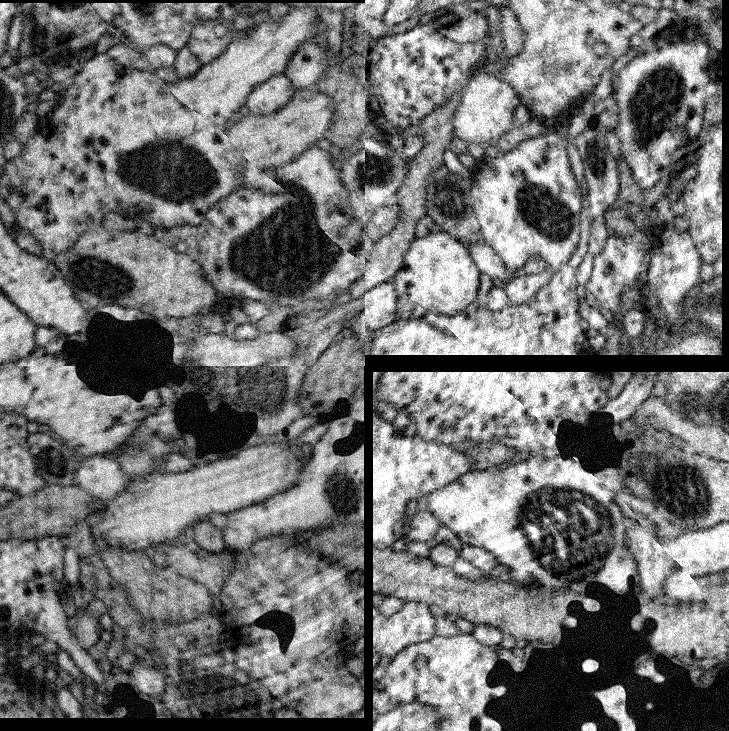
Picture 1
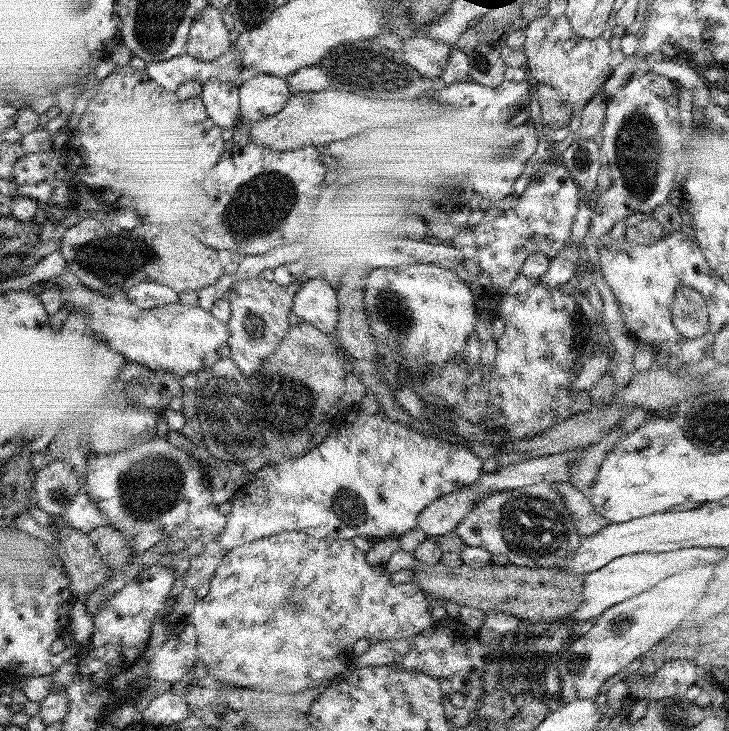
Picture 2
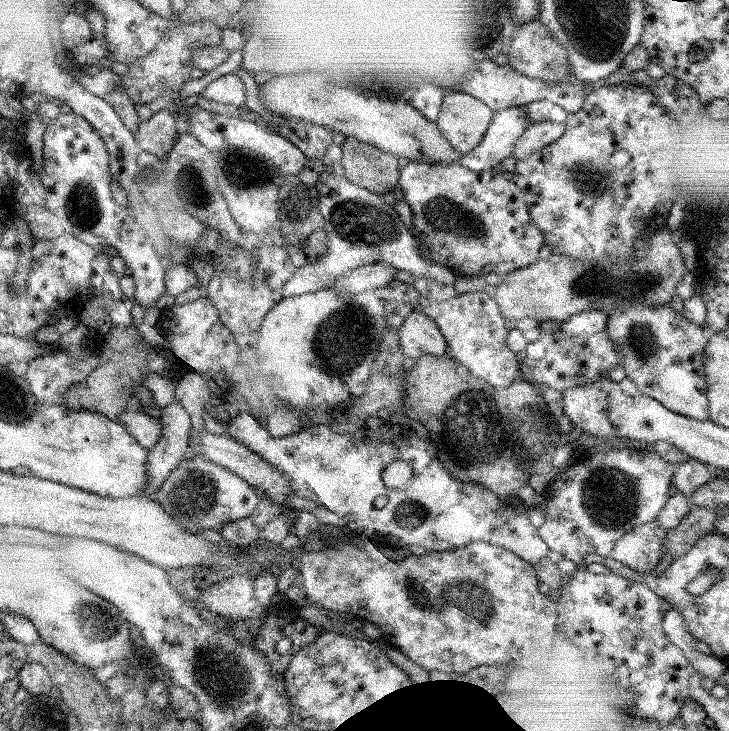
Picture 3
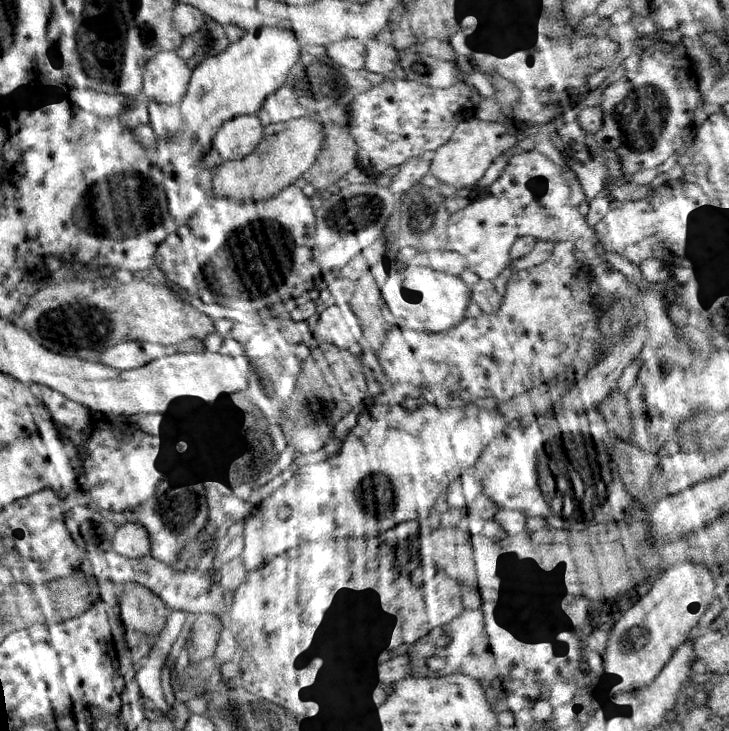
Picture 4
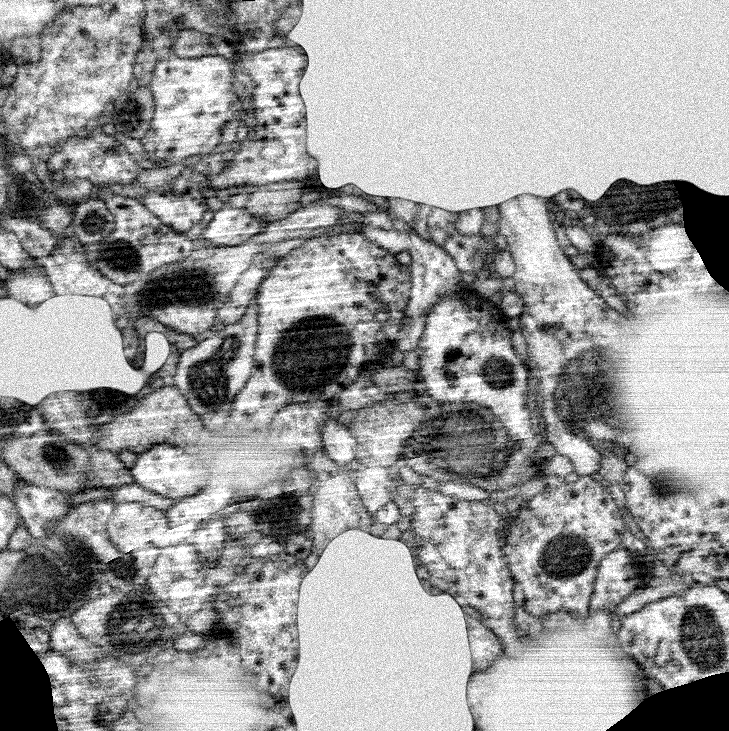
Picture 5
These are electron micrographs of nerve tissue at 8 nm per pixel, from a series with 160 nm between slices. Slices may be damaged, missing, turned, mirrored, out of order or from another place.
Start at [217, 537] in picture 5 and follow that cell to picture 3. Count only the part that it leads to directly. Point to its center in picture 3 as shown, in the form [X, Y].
[536, 136]

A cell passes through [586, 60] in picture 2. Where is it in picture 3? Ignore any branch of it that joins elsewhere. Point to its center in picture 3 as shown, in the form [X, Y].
[166, 67]

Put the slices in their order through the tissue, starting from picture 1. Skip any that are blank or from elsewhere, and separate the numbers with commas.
1, 4, 2, 3, 5

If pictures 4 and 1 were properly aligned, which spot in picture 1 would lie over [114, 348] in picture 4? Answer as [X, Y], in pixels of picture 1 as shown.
[133, 307]

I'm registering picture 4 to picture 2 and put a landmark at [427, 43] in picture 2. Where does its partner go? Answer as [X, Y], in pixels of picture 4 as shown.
[353, 41]

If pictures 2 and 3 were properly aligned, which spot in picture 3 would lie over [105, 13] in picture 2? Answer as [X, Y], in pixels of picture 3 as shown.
[656, 19]

